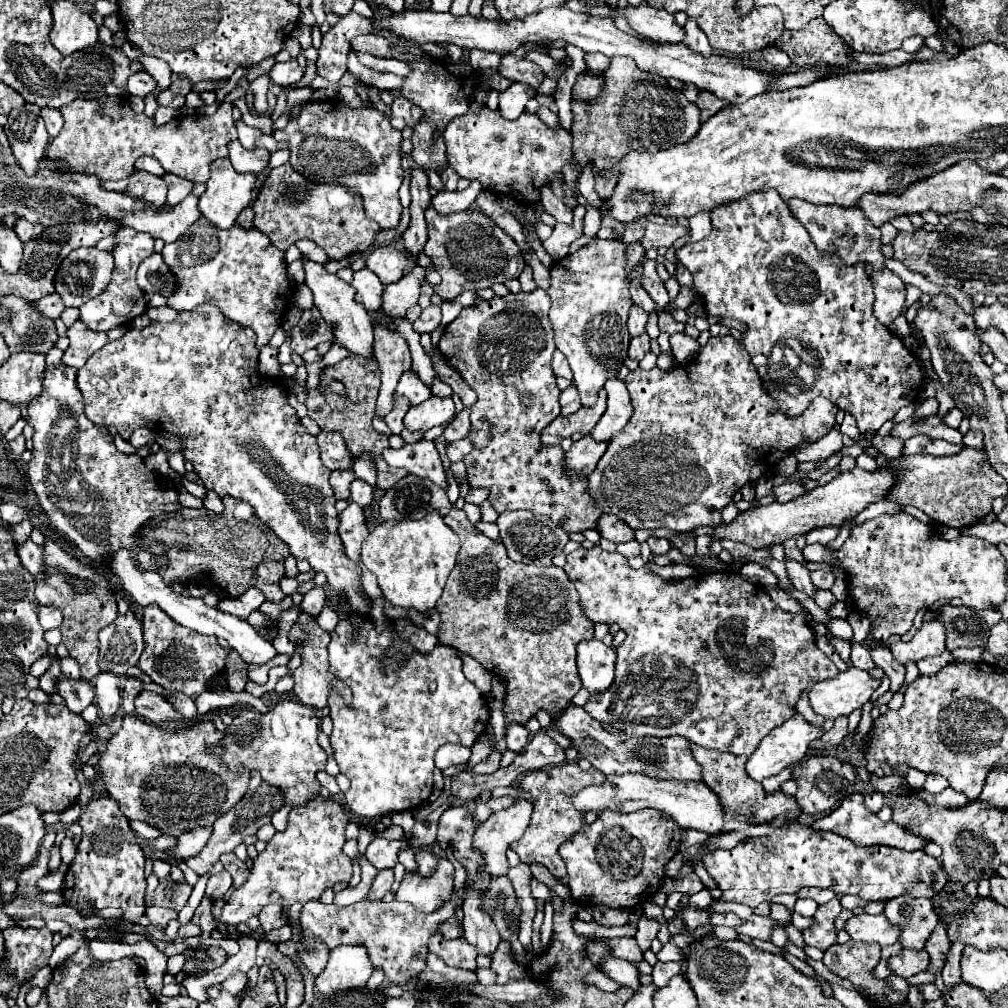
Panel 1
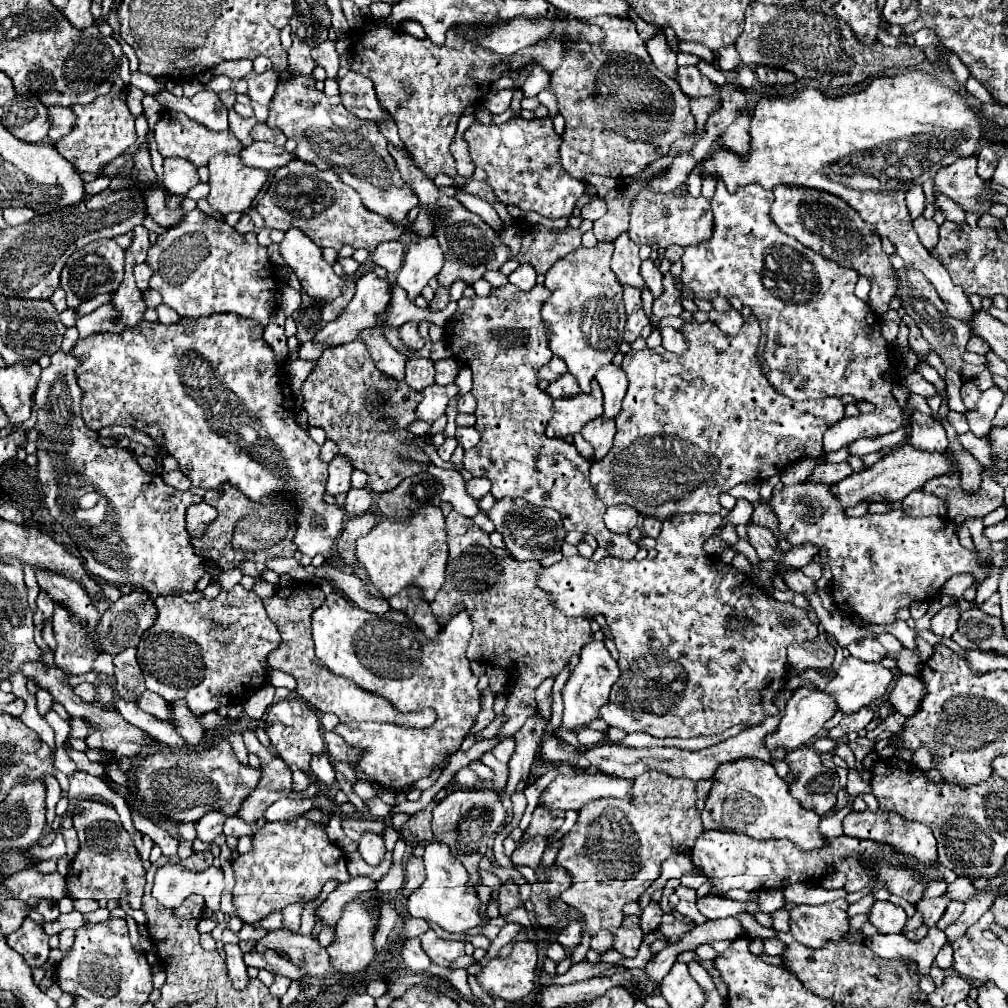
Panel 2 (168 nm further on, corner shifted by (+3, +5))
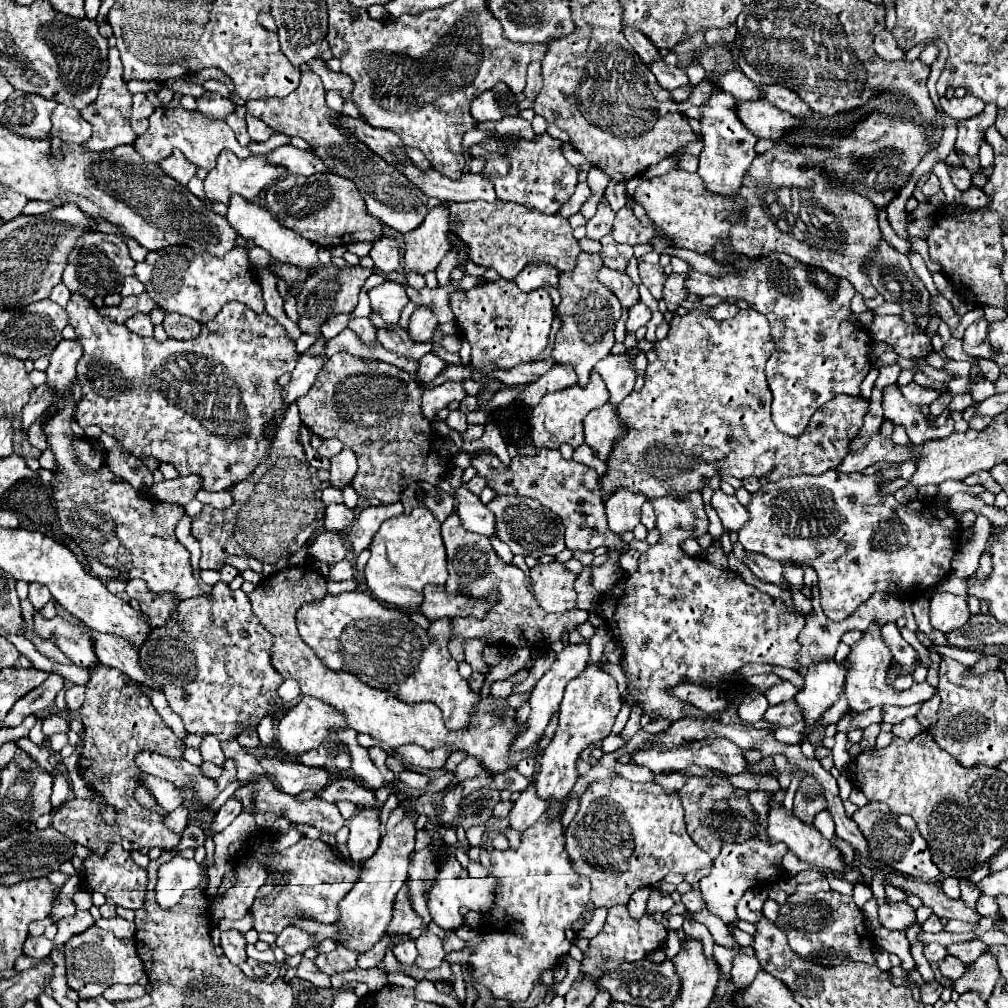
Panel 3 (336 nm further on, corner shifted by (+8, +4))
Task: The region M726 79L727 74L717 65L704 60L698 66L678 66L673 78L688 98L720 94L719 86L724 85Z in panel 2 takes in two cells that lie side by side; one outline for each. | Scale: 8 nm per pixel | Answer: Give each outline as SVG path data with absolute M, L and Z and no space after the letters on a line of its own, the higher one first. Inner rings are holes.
M701 60L697 67L700 73L709 79L710 82L718 86L724 85L725 80L727 79L727 74L725 72L721 72L717 65L708 63L708 61Z
M678 66L673 80L688 98L720 94L719 86L704 77L697 66Z

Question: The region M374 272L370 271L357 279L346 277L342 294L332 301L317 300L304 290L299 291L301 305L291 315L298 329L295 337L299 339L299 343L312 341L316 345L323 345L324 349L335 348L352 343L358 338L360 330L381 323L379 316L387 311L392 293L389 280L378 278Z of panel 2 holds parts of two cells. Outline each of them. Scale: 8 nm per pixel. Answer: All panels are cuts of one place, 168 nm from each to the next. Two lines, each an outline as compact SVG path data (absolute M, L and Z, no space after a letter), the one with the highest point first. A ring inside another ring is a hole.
M370 271L355 279L355 295L352 301L349 301L346 309L343 309L342 313L334 321L331 321L331 323L320 329L319 332L316 332L312 343L323 345L324 349L346 345L358 338L360 330L367 327L375 327L381 323L379 316L387 311L392 293L390 293L391 289L390 285L388 285L389 280L378 278L378 275L374 272Z
M346 277L342 294L332 301L317 300L304 290L301 294L301 305L297 311L293 312L292 318L296 323L295 337L299 343L310 342L316 336L316 332L324 328L328 323L334 321L343 309L346 309L349 301L352 301L355 295L355 278Z

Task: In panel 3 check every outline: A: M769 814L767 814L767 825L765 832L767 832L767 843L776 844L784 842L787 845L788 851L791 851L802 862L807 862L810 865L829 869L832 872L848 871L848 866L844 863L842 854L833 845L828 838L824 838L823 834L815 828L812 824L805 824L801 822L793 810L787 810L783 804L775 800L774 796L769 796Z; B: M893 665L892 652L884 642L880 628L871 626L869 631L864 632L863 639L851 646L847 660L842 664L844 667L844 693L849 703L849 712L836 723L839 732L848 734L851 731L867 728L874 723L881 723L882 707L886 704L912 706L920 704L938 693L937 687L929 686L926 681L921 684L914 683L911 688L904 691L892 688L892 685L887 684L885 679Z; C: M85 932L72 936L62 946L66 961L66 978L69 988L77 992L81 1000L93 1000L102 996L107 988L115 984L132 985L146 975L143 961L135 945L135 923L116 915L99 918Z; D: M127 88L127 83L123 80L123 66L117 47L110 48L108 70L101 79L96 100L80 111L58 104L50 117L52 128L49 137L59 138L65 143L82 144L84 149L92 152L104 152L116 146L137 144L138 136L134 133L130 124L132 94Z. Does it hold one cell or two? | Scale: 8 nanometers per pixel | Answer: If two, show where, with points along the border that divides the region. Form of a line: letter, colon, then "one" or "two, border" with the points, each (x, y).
A: one
B: two, border (881, 707), (873, 706), (864, 711), (849, 711)
C: two, border (96, 926), (123, 938), (133, 937)
D: two, border (80, 111), (80, 115), (91, 129), (90, 135), (81, 143)

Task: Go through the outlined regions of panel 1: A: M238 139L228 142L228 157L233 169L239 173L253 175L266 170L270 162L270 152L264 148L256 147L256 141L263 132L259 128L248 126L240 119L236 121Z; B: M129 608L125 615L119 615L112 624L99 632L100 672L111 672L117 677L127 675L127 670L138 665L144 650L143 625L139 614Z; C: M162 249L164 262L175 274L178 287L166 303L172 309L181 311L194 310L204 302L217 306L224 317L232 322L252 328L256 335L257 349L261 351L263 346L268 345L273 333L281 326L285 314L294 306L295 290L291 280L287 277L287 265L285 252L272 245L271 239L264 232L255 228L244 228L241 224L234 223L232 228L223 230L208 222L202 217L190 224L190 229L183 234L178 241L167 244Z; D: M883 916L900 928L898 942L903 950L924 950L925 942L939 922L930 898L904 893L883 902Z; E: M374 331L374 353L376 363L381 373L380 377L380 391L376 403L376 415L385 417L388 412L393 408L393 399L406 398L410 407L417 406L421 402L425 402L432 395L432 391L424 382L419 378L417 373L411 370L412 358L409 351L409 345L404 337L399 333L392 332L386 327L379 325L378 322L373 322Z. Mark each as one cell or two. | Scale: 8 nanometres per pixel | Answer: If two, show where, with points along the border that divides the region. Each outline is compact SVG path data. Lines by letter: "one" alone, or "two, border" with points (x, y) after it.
A: two, border (238, 139), (247, 149), (253, 149), (255, 146)
B: one
C: one
D: one
E: two, border (410, 370), (406, 370), (398, 379), (393, 392), (395, 395)

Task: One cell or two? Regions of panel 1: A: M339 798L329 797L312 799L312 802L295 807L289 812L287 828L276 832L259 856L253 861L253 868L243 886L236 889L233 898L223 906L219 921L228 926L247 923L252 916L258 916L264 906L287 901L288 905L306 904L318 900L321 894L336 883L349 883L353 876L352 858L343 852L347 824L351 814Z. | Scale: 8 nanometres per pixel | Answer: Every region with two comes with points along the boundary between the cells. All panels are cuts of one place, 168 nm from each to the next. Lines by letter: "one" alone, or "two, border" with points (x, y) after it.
A: one

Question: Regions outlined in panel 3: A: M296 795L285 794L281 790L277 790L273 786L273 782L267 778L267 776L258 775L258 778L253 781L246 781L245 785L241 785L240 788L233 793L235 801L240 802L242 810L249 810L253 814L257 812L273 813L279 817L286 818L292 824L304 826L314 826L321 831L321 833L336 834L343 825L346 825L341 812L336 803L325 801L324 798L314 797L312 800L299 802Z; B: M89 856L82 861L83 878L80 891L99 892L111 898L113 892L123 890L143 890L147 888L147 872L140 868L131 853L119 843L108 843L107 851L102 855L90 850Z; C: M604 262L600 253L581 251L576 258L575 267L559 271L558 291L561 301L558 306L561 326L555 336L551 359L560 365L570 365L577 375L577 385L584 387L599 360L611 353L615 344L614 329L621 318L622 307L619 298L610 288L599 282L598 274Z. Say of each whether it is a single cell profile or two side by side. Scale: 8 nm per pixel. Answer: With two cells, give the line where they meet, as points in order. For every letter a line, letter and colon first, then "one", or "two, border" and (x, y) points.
A: one
B: one
C: one

